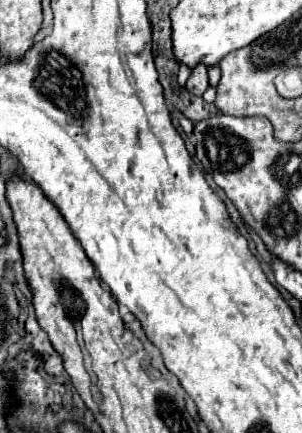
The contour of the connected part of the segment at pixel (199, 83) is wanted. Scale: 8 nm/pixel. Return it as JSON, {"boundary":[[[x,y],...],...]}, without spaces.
{"boundary":[[[199,63],[199,67],[195,67],[193,71],[191,71],[191,77],[187,79],[187,89],[193,93],[193,95],[203,95],[203,91],[207,89],[207,67],[201,67],[201,63]]]}

